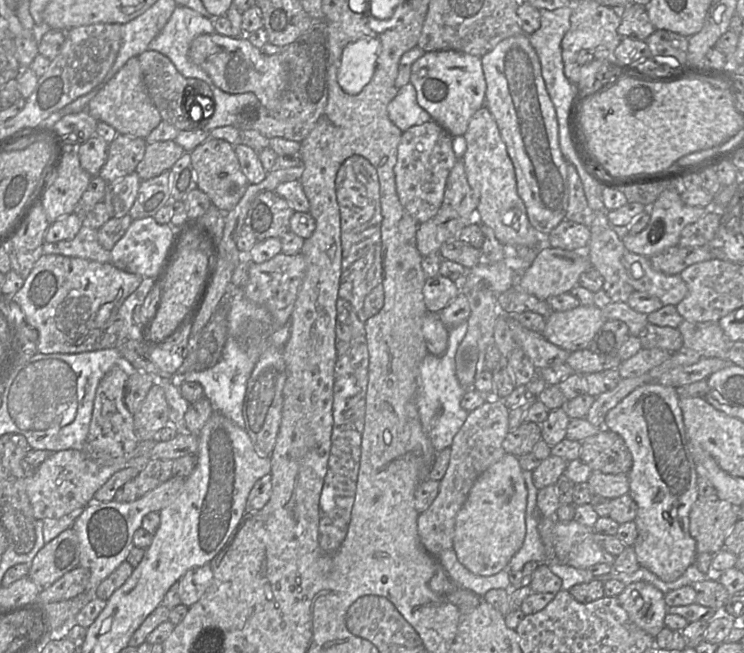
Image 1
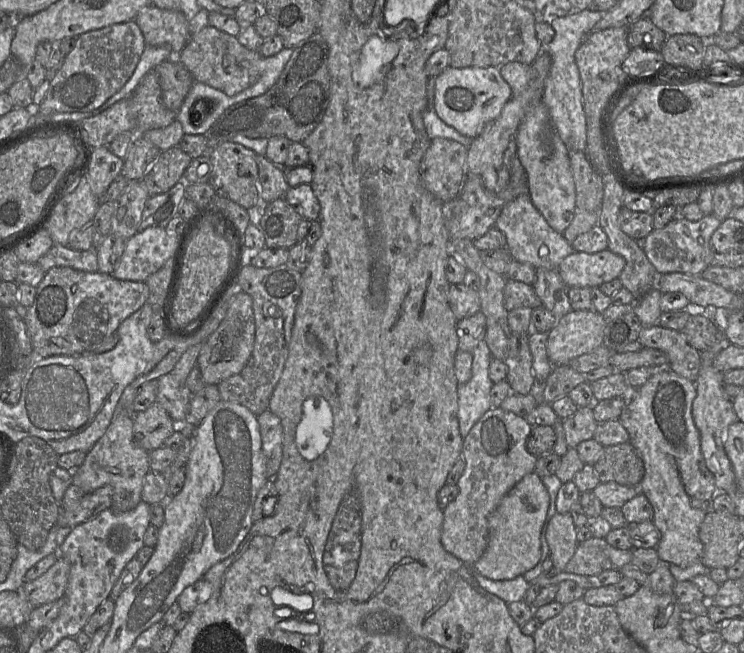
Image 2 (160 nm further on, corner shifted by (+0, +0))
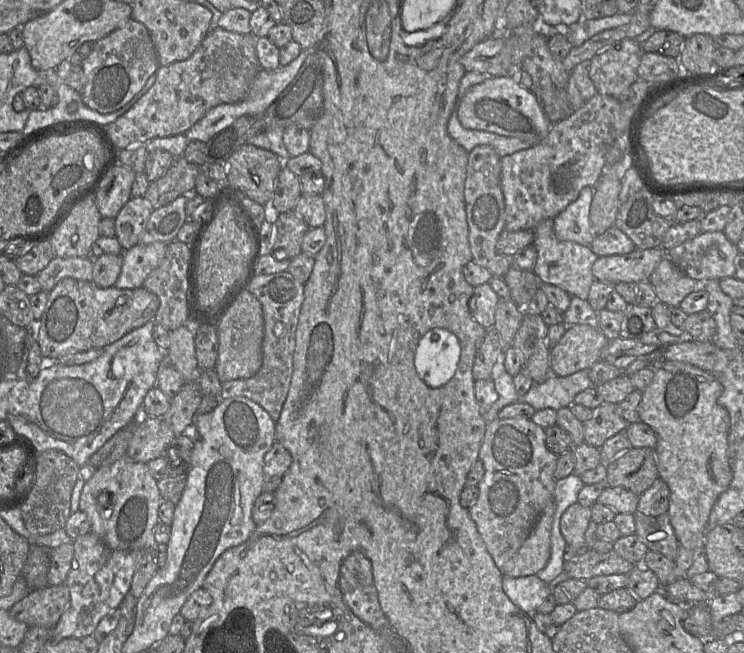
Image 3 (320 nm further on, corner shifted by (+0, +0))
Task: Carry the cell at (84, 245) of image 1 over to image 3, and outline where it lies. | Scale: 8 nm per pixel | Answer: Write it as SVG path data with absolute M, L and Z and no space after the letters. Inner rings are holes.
M55 256L37 275L42 291L50 292L64 278L92 281L93 259L86 257L60 258Z

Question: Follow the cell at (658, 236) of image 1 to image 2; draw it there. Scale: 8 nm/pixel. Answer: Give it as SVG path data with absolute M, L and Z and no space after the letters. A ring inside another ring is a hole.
M713 213L704 215L698 221L677 217L662 229L654 229L640 243L658 274L684 273L700 275L712 264L715 251L711 247L711 237L721 222Z

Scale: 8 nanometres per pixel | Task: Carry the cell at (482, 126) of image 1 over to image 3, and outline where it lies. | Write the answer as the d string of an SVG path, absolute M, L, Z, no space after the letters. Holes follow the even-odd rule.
M552 220L541 221L534 229L533 246L537 250L537 261L533 271L539 281L558 286L567 291L571 296L587 300L590 287L595 281L592 266L598 259L590 246L572 241L563 241L557 238Z

